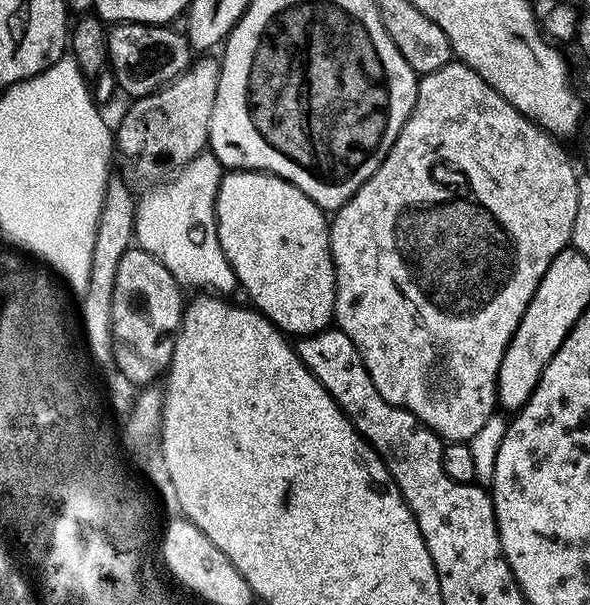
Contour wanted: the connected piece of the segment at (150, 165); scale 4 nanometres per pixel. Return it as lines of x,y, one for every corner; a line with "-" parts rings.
213,56
199,57
202,58
199,61
197,58
189,69
164,88
131,100
130,110
123,115
118,129
116,125
116,149
120,157
122,153
126,164
125,176
135,186
153,187
165,182
207,148
222,66
215,58
214,61
210,58

